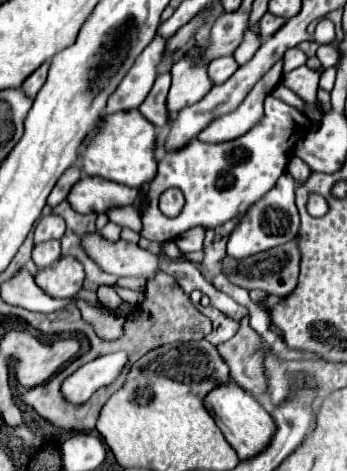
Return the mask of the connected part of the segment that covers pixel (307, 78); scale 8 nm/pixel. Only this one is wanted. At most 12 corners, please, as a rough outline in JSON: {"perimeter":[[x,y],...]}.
{"perimeter":[[301,65],[283,73],[281,83],[305,99],[317,101],[319,71]]}

